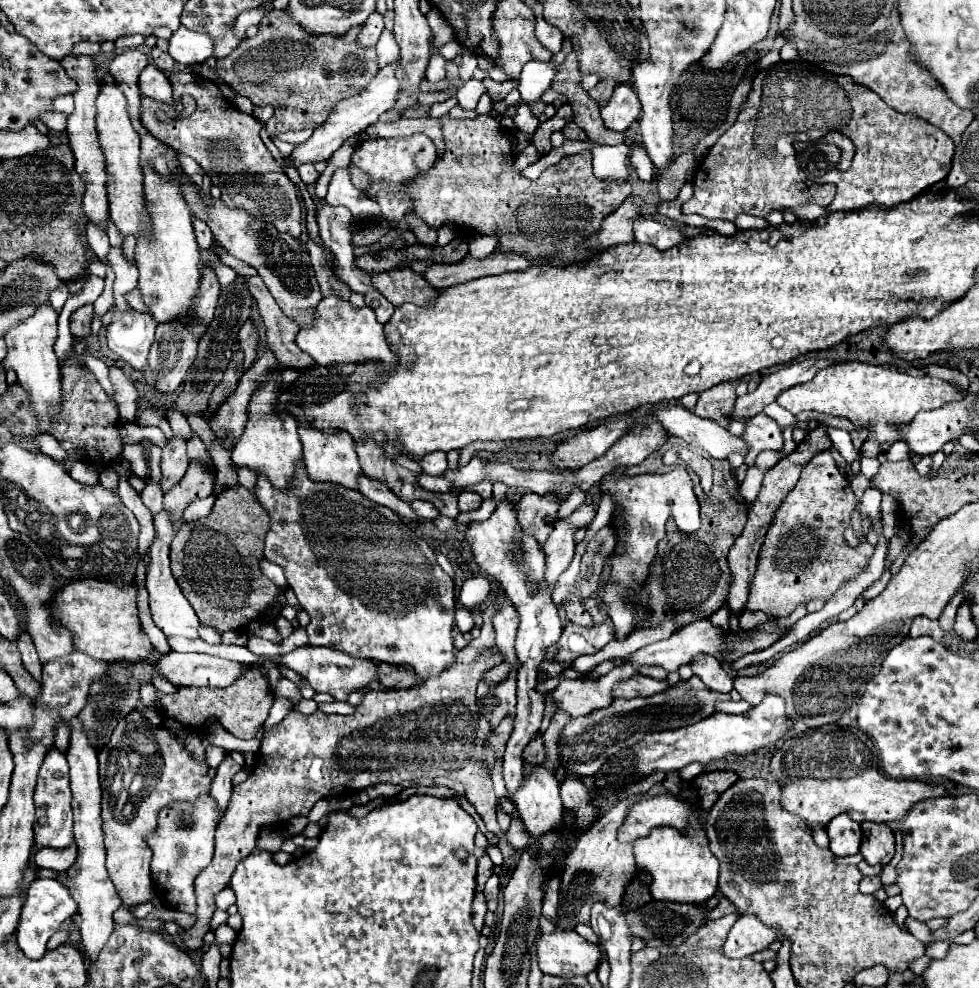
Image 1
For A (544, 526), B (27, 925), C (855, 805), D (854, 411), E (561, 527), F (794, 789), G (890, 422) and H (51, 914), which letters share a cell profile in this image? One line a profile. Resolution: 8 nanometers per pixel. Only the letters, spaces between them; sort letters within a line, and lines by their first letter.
A
B H
C F
D G
E

